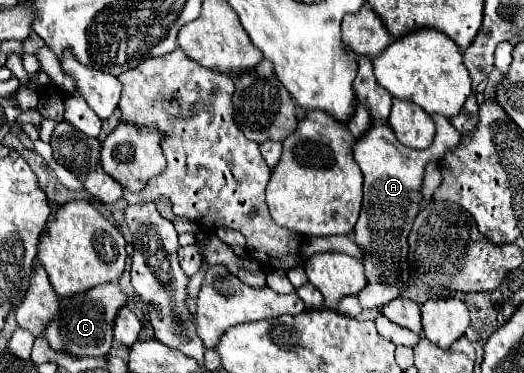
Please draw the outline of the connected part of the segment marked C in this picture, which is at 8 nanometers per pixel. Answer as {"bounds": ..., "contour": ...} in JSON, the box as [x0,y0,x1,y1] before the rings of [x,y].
{"bounds":[44,281,128,357],"contour":[[[110,281],[110,285],[98,285],[94,289],[88,289],[86,293],[78,293],[78,297],[62,297],[60,313],[50,321],[50,325],[46,325],[44,339],[48,341],[50,349],[64,351],[72,357],[108,355],[114,339],[114,317],[126,303],[128,297],[116,281]]]}

